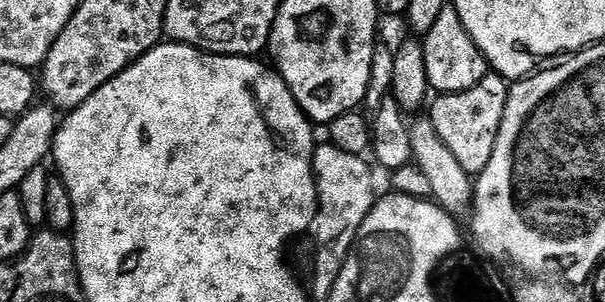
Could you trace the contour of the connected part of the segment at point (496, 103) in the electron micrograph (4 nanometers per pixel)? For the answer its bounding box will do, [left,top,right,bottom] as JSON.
[429,89,507,173]

